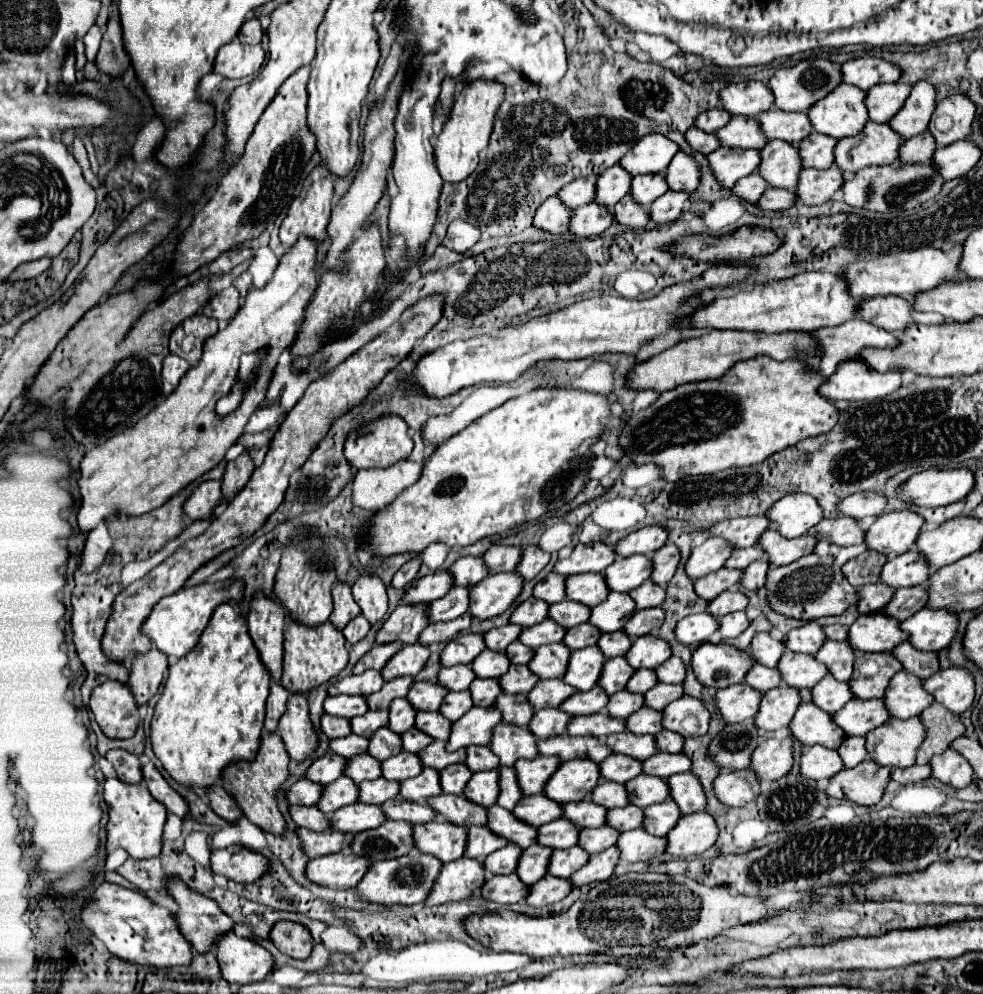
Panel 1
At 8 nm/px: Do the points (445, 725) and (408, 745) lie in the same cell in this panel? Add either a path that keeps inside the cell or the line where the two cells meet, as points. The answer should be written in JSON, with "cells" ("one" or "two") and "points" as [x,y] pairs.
{"cells":"two","points":[[414,727],[417,728],[417,730],[424,732],[427,736],[430,736],[432,740]]}

